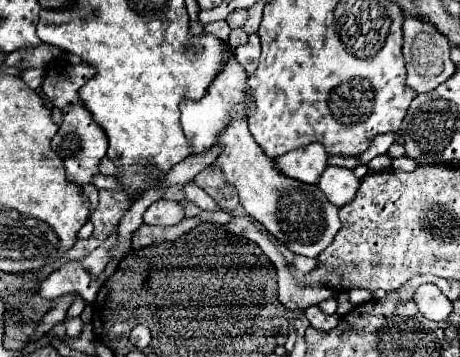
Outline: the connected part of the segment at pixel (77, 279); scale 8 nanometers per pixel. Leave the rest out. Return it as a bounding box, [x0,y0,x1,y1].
[37,261,99,303]

